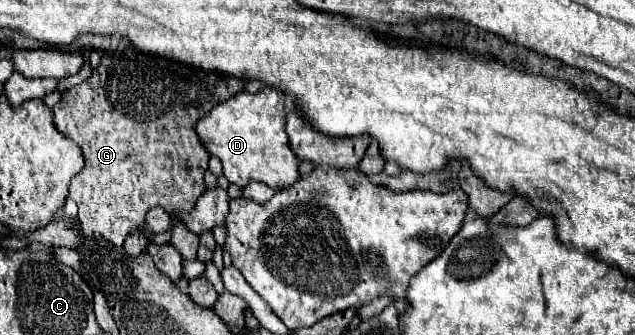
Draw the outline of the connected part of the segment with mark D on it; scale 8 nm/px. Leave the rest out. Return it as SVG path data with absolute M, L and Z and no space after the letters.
M261 88L259 92L241 92L235 98L219 104L213 108L199 124L197 134L205 148L211 152L211 156L217 156L223 162L223 174L231 184L247 186L251 180L263 182L269 188L285 188L289 184L295 184L299 178L299 158L289 146L289 138L285 134L285 100L287 96L277 88Z

